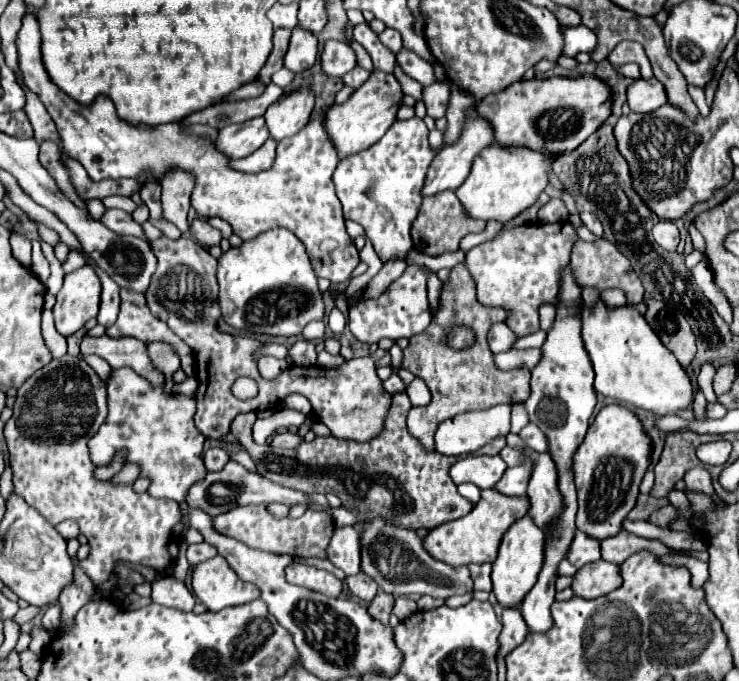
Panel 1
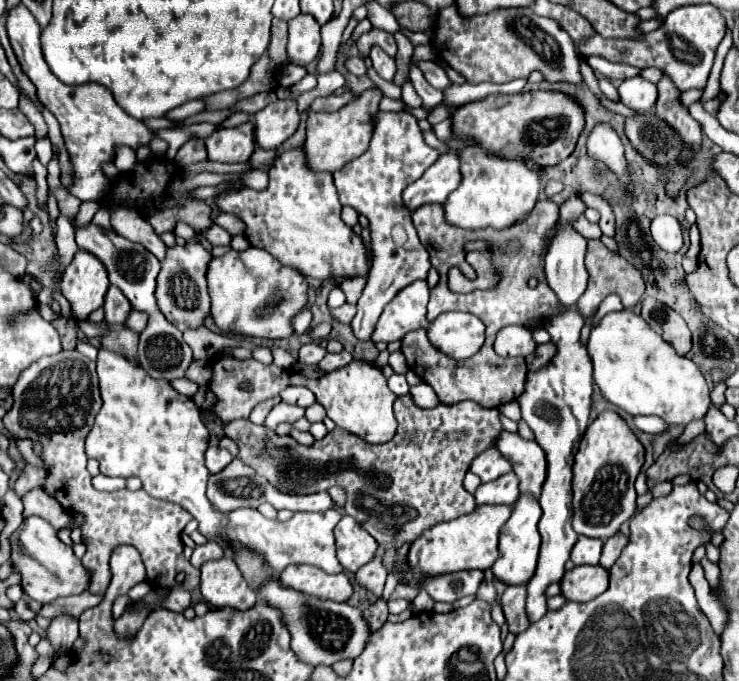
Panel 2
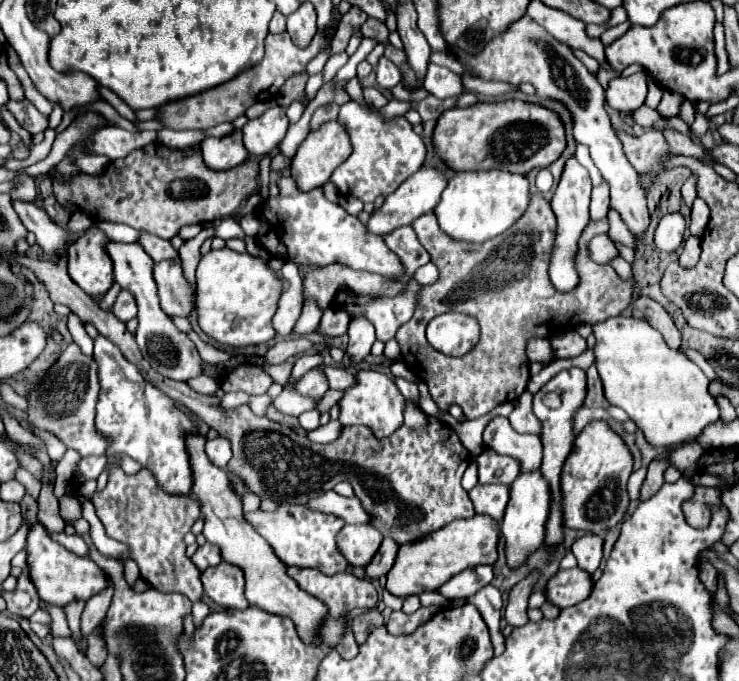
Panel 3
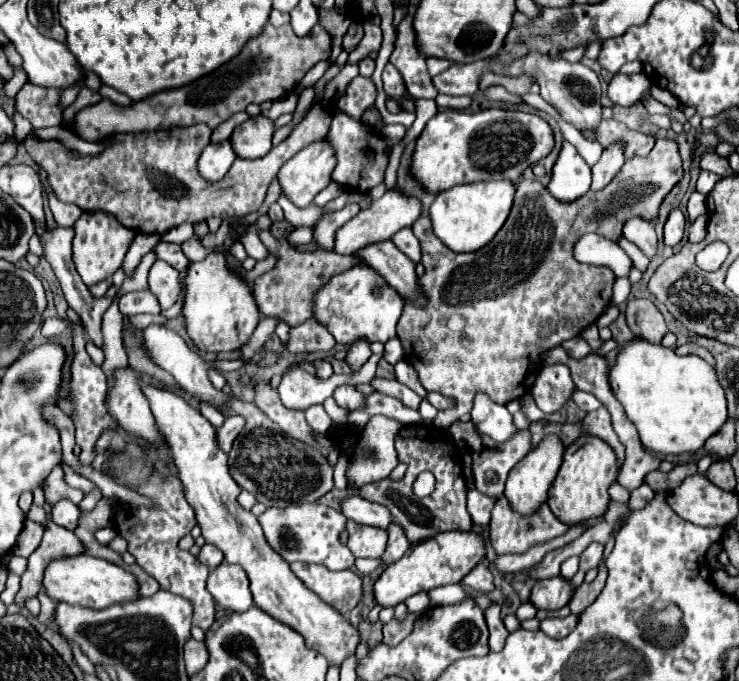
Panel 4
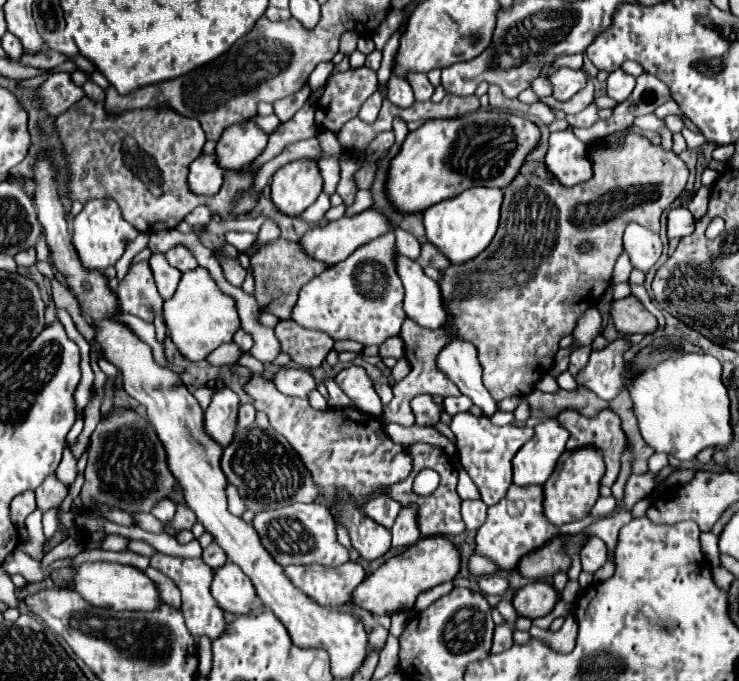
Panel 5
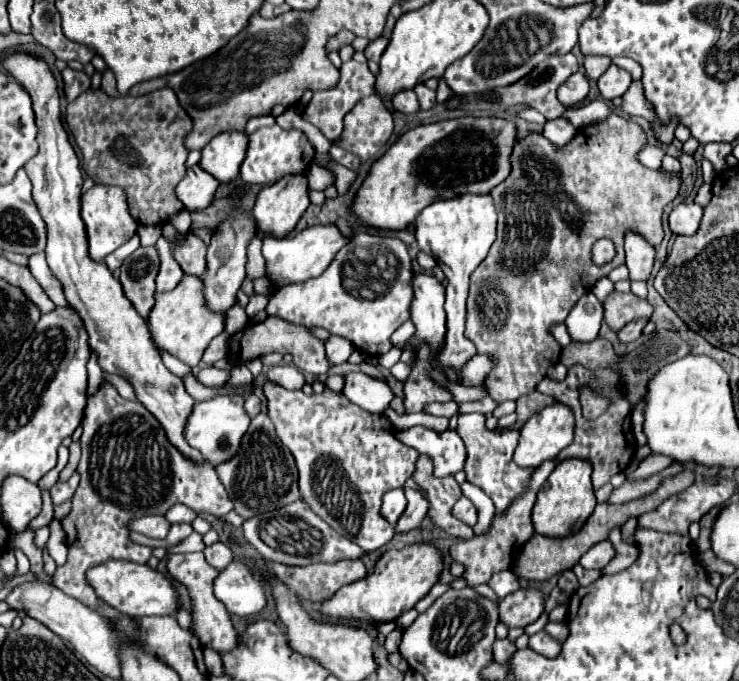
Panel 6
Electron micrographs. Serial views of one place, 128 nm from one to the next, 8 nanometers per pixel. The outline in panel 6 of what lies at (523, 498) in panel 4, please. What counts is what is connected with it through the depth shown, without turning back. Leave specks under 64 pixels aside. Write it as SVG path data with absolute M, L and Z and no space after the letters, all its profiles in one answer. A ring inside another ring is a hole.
M554 402L546 408L542 408L540 412L536 412L534 416L530 416L526 420L526 424L520 428L520 442L514 452L516 464L538 468L540 462L544 462L548 458L556 458L556 452L570 446L572 440L574 440L574 412L570 406L566 406L562 402Z

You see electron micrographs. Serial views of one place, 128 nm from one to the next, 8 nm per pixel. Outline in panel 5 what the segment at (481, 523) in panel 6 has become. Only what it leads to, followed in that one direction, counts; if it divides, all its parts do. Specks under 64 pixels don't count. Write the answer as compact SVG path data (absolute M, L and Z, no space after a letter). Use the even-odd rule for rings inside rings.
M460 468L460 480L458 480L458 494L462 500L480 500L480 492L476 484L470 480L470 476Z

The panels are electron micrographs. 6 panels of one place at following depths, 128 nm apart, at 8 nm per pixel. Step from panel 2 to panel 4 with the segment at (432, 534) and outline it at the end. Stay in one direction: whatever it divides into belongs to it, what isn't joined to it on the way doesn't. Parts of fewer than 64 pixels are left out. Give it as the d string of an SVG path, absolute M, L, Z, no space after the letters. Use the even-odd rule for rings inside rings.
M440 532L436 534L434 538L428 538L428 540L422 540L420 544L414 544L400 560L392 562L382 574L380 578L374 582L372 590L374 590L374 600L378 606L382 608L394 608L396 604L404 602L406 598L410 598L412 594L418 594L418 592L428 592L432 588L438 588L438 586L446 586L446 584L456 584L460 582L480 560L484 558L484 538L474 534L474 532Z

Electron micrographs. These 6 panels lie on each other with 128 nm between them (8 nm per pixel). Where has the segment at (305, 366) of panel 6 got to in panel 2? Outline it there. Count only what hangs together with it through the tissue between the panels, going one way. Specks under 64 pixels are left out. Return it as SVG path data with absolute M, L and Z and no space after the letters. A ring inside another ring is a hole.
M344 304L344 306L336 308L336 310L332 310L332 318L336 322L342 322L342 324L350 324L354 314L356 314L356 306L352 306L352 304Z

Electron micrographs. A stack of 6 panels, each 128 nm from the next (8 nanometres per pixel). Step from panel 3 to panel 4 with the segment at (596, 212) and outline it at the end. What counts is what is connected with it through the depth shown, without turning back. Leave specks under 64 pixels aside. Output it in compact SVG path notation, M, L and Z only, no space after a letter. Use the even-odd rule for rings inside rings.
M616 140L610 146L604 148L600 160L592 166L592 190L604 188L612 180L612 176L622 168L624 164L624 140Z

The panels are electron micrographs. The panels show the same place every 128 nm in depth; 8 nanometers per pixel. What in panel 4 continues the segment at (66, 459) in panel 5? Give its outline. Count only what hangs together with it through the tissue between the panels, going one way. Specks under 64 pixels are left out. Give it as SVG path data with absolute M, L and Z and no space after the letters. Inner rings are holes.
M76 326L76 336L74 336L74 362L72 362L72 396L74 396L74 424L76 424L76 444L82 448L80 459L82 464L91 464L94 460L94 442L98 438L98 434L106 428L114 428L116 424L114 420L108 416L106 412L106 376L102 372L102 368L98 368L92 358L86 354L84 350L84 336L80 332L80 328Z

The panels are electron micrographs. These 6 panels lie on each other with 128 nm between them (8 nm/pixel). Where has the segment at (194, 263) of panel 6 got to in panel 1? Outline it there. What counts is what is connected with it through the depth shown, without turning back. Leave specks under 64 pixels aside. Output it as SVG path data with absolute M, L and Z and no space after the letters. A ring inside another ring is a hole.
M114 208L114 210L106 210L106 214L102 216L102 224L108 226L112 232L116 234L126 234L126 236L138 236L146 242L150 242L142 230L142 226L132 218L130 212Z

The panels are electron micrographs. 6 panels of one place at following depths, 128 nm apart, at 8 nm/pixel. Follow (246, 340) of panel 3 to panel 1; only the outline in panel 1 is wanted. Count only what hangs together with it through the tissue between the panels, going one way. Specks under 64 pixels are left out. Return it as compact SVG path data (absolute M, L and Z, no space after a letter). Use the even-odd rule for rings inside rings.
M276 228L258 236L256 240L244 242L240 248L230 248L218 258L218 304L224 322L228 322L236 330L246 330L254 334L270 334L270 336L286 336L286 334L302 334L304 326L310 320L322 320L324 316L324 300L318 290L316 274L310 266L304 244L292 232L284 228Z

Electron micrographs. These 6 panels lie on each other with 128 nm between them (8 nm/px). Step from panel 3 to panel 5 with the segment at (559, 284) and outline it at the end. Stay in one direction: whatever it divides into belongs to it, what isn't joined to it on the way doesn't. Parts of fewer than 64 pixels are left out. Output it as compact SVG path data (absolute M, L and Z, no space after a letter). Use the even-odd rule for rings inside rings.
M550 132L548 152L546 152L548 170L564 184L574 186L592 176L590 164L586 160L586 144L580 142L574 132Z

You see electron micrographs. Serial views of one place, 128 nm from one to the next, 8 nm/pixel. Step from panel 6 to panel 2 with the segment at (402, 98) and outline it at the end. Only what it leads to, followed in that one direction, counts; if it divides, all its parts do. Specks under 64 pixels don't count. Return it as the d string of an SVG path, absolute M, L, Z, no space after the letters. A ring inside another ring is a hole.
M376 46L370 50L370 58L372 58L374 70L378 72L380 78L394 80L394 74L396 74L396 60L394 58L390 58L382 48L376 48Z

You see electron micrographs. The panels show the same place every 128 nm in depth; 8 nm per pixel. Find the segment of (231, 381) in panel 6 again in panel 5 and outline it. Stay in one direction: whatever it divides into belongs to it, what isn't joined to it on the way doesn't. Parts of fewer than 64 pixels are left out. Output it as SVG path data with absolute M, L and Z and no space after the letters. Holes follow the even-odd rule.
M280 368L274 374L274 384L282 394L288 396L306 396L310 390L316 388L316 382L312 378L312 374L304 368ZM202 386L194 391L193 395L198 400L203 410L209 406L213 392L215 392L215 390L216 388L213 389L208 386Z

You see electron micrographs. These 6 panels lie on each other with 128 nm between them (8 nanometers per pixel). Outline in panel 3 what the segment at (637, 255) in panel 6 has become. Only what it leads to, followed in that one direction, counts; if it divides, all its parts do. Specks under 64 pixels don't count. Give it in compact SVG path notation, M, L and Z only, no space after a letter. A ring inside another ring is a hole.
M528 16L520 18L512 24L502 36L496 36L478 56L468 56L464 52L456 52L456 56L476 70L482 80L502 80L514 86L530 82L540 98L558 100L572 114L572 134L580 144L590 148L590 156L600 170L600 174L610 184L610 200L612 208L620 214L632 236L642 238L650 226L650 214L646 208L646 194L638 186L638 172L630 166L622 152L622 144L610 124L608 112L604 108L604 88L598 78L588 72L588 68L570 52L570 48L558 42L554 36L548 36L544 28L540 28Z

